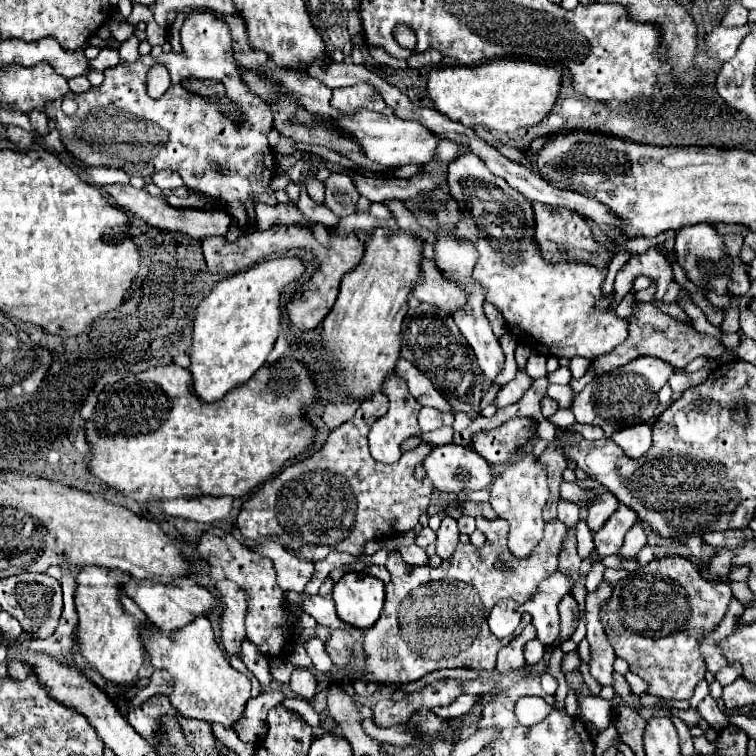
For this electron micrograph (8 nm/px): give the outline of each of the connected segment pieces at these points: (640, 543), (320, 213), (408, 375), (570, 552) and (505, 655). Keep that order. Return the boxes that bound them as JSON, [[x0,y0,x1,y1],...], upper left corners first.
[[620,523,646,557],[296,185,339,226],[396,359,452,411],[558,527,580,583],[496,625,536,673]]

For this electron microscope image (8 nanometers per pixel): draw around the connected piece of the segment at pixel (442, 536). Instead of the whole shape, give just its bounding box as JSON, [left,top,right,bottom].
[436,517,460,559]

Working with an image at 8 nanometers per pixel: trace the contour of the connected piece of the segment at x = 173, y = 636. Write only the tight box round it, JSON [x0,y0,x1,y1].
[144,617,250,729]

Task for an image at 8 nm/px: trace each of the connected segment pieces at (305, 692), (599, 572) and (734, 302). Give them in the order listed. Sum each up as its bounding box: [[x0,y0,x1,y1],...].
[[290,667,318,699],[586,563,604,591],[720,295,740,333]]

